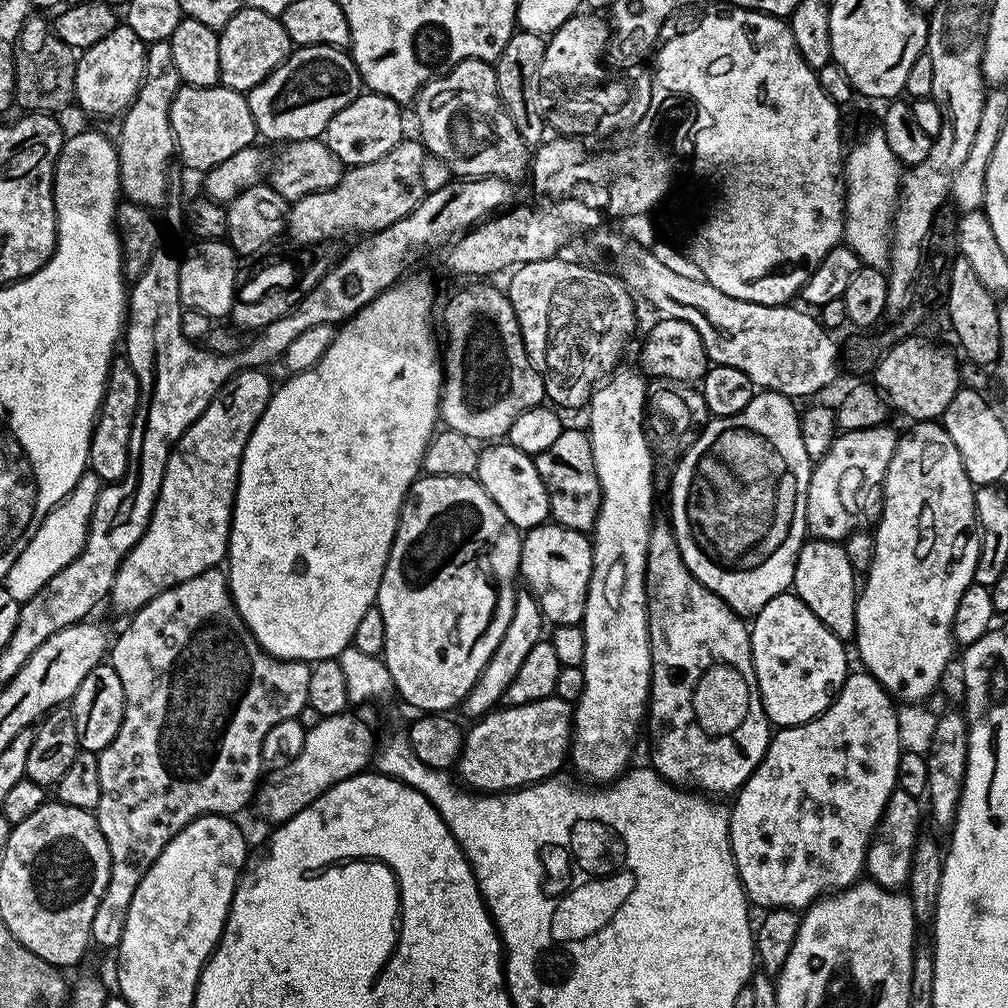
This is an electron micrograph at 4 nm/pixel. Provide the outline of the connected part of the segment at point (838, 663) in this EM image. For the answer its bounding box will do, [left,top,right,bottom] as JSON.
[750,591,849,728]

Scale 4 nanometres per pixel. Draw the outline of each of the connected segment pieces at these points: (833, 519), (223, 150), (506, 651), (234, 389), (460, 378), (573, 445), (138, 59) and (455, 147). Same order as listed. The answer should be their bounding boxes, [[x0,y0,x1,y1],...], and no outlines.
[[806,426,898,542],[170,86,258,174],[462,590,546,718],[110,369,274,614],[440,282,545,442],[534,426,600,534],[72,22,146,117],[415,60,530,182]]

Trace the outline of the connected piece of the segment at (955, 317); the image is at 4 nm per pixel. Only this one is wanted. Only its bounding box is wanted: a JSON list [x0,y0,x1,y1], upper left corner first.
[946,255,998,366]

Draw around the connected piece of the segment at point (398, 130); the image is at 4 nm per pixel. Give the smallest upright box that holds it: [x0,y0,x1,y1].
[322,91,405,166]

